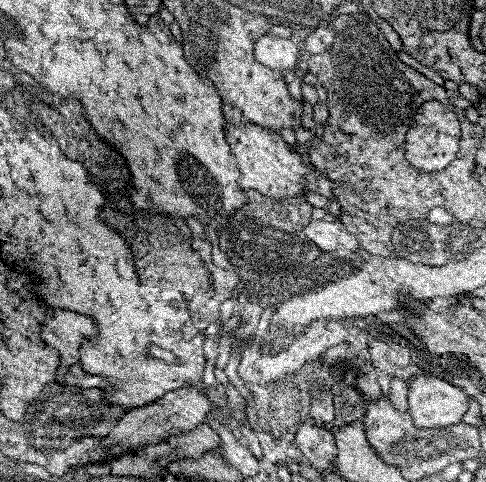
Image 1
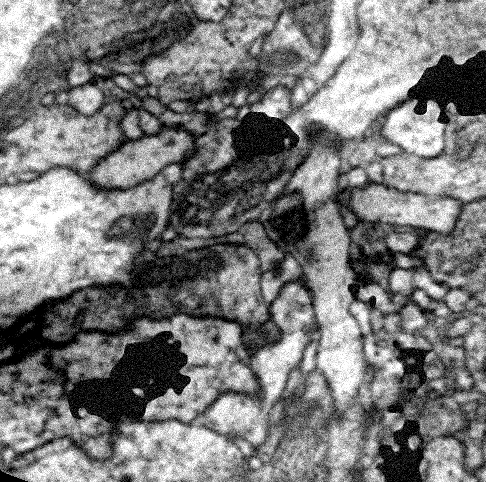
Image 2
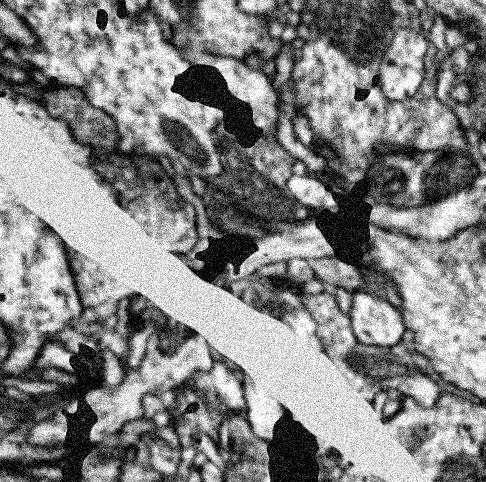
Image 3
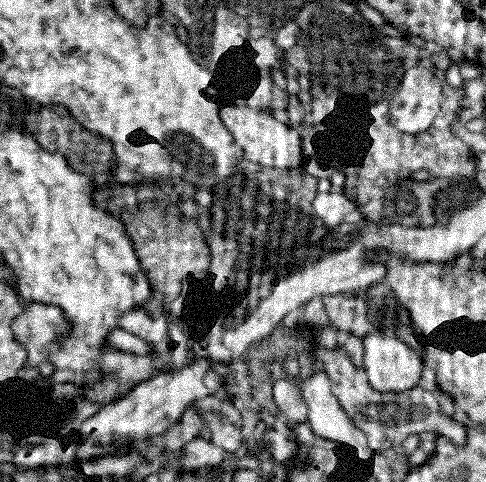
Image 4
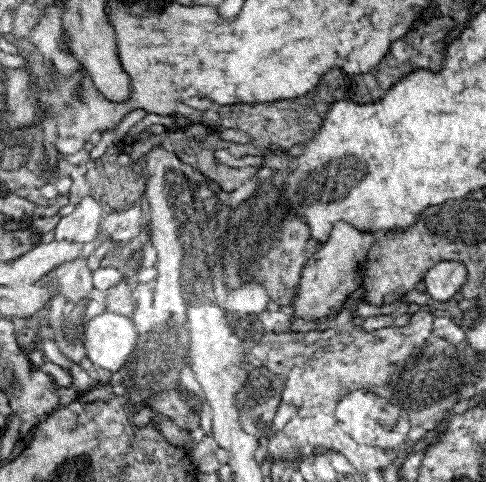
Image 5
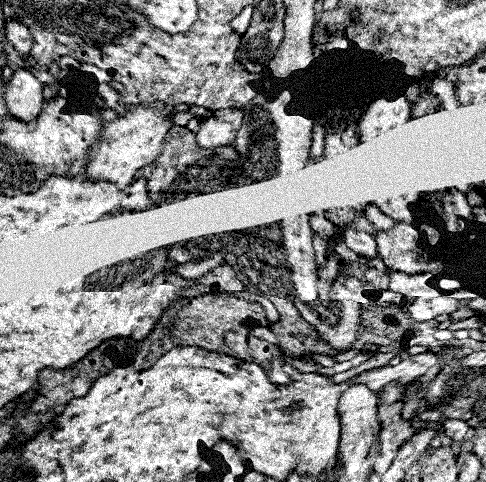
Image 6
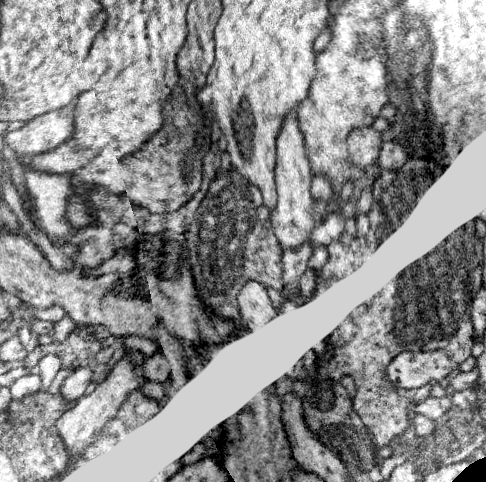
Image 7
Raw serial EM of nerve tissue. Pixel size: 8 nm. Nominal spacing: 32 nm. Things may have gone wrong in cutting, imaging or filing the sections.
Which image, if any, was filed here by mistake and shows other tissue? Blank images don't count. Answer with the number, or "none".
none

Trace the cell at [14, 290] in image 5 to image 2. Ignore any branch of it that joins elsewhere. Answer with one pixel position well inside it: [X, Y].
[375, 202]

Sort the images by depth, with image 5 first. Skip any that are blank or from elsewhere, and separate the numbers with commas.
5, 6, 1, 4, 3, 7, 2

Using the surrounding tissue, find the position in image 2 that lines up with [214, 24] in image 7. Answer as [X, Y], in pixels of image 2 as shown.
[60, 302]

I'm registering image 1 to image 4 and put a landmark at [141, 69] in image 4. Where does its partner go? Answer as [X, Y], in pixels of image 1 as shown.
[143, 68]

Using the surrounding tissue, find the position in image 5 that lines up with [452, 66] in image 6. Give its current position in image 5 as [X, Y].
[65, 403]

